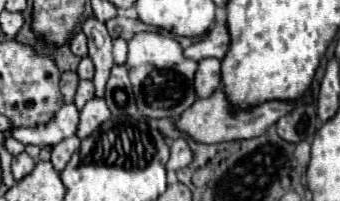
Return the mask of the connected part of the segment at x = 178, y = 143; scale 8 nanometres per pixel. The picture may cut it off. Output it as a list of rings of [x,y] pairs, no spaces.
[[[177,138],[173,144],[171,144],[171,158],[167,162],[167,170],[181,170],[185,166],[189,166],[193,162],[193,150],[189,148],[187,140],[185,138]]]

